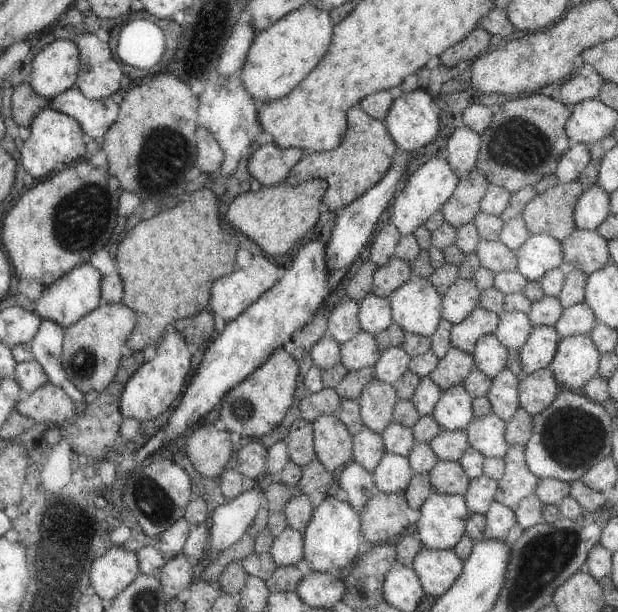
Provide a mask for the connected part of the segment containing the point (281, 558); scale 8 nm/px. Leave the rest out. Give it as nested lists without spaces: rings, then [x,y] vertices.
[[[284,528],[278,536],[273,538],[270,549],[273,564],[278,567],[281,565],[296,565],[303,558],[303,539],[300,533],[292,528]]]

